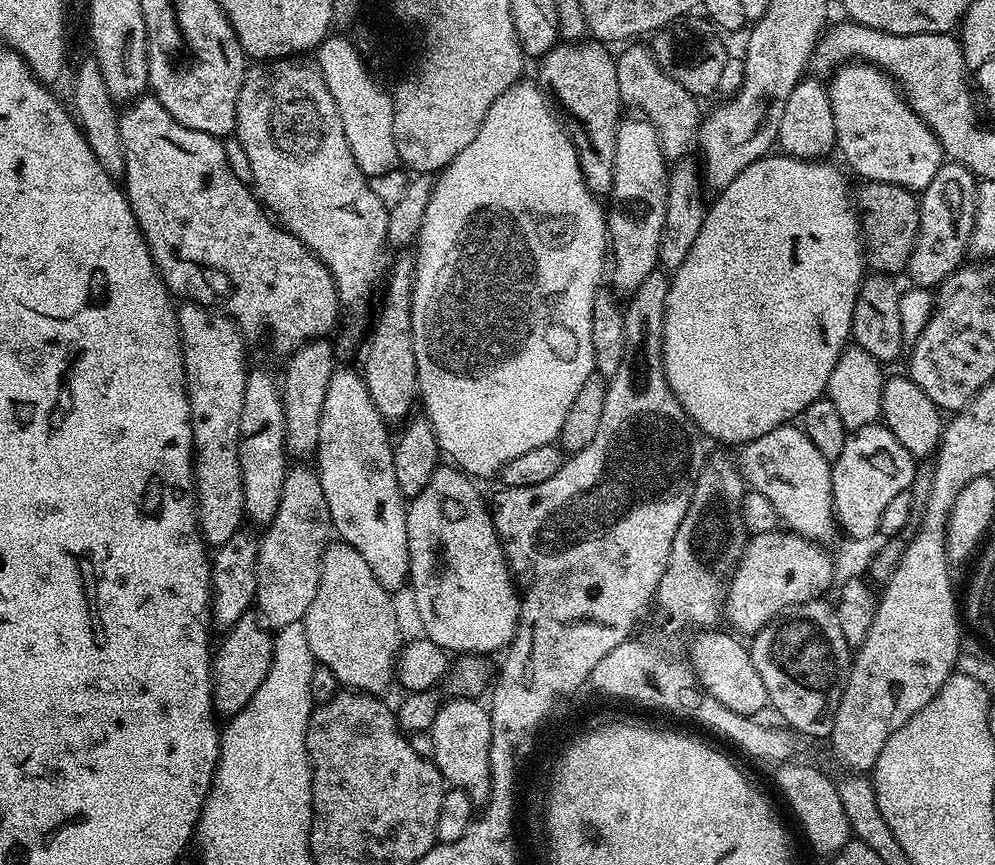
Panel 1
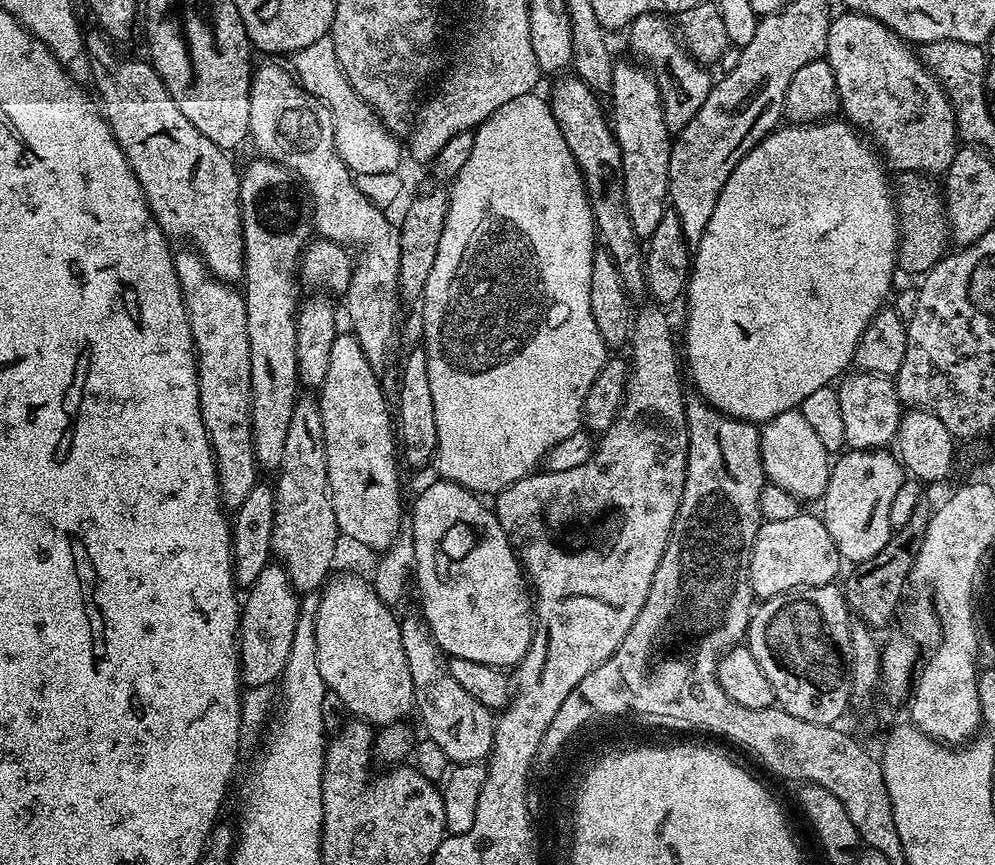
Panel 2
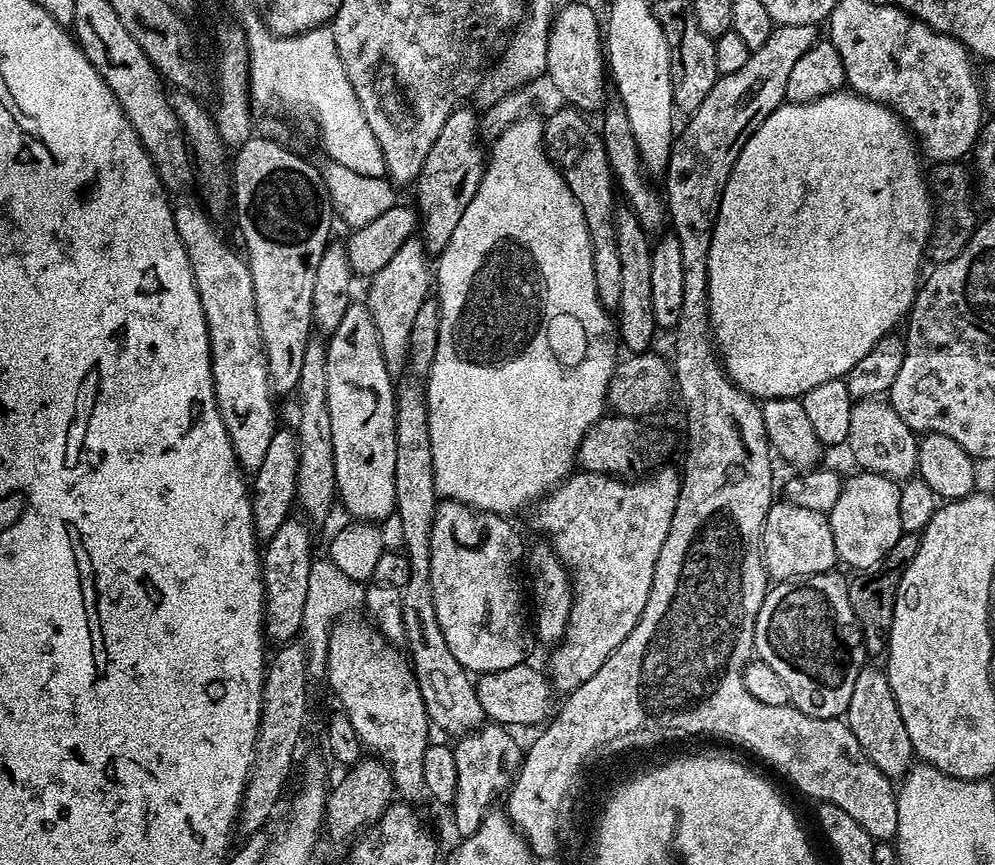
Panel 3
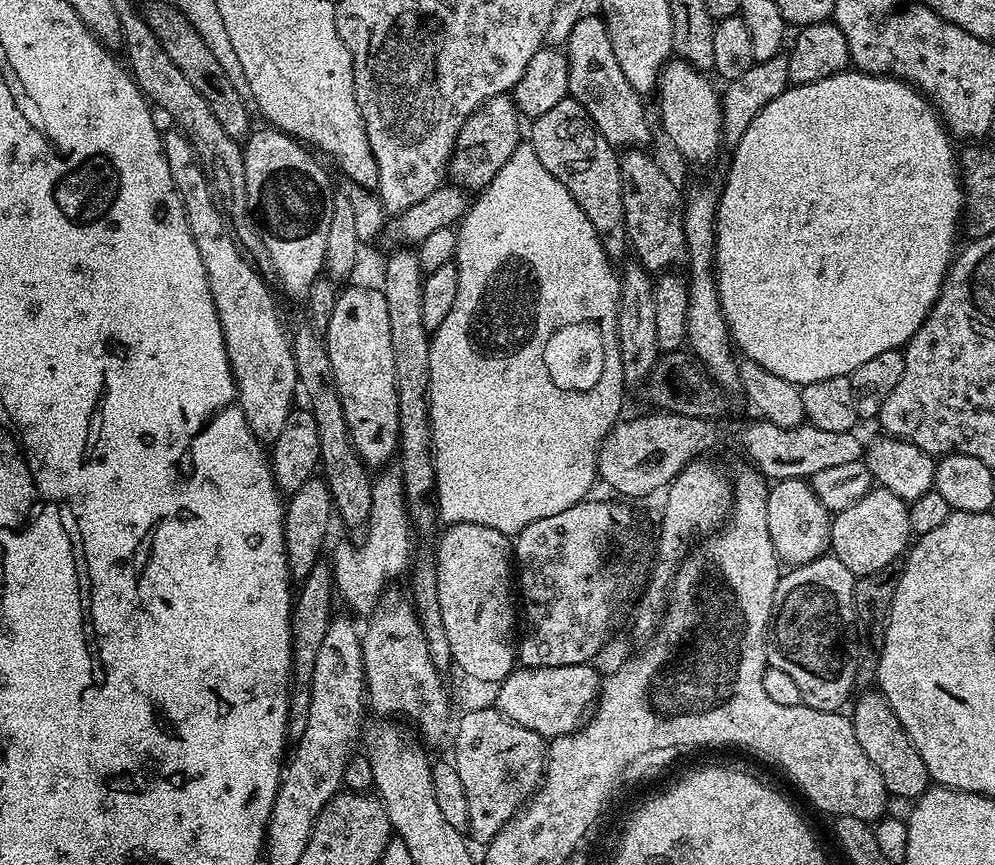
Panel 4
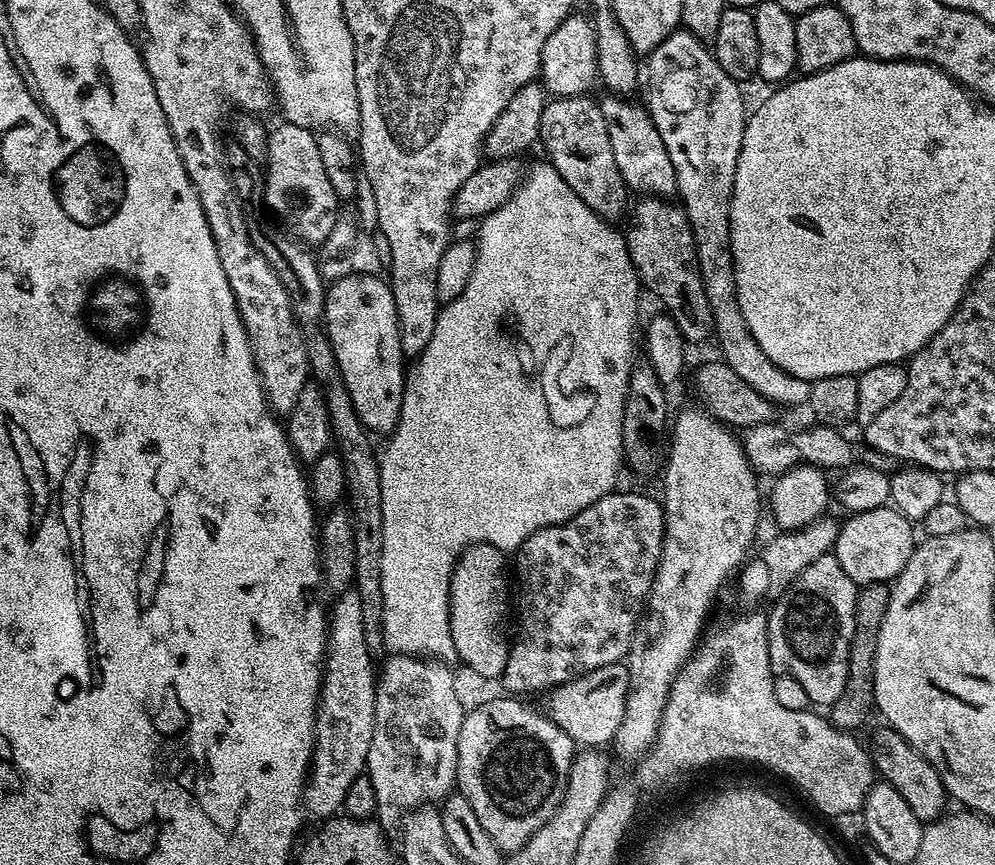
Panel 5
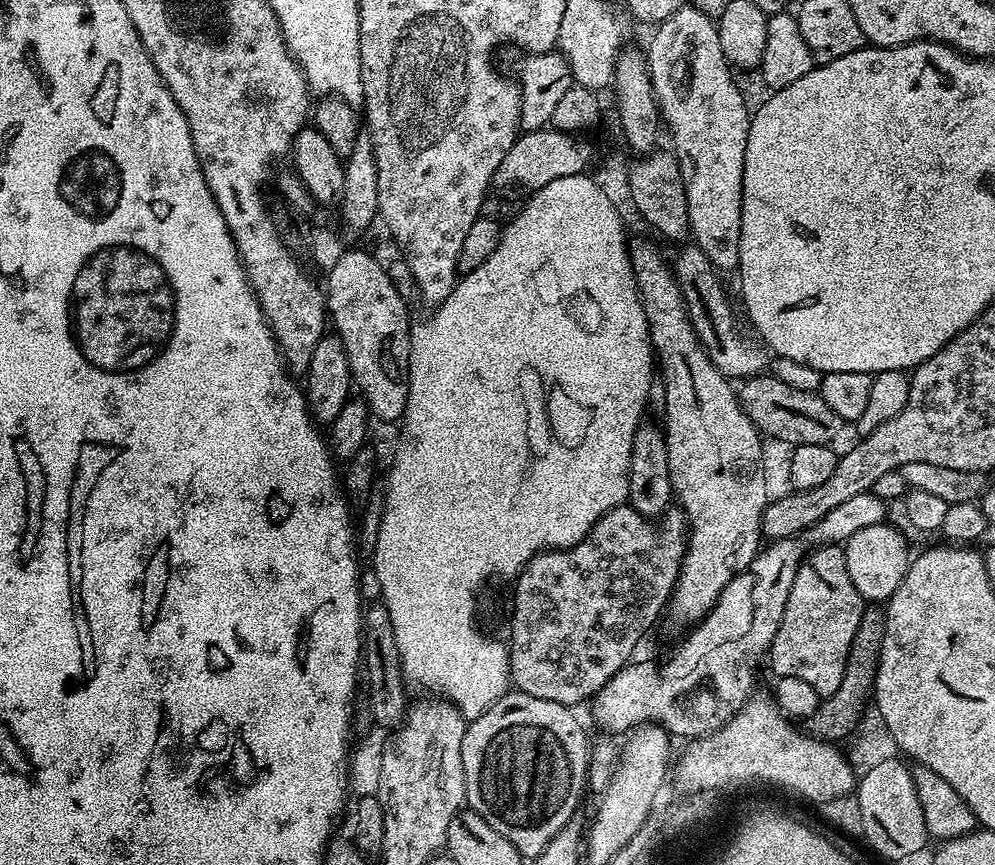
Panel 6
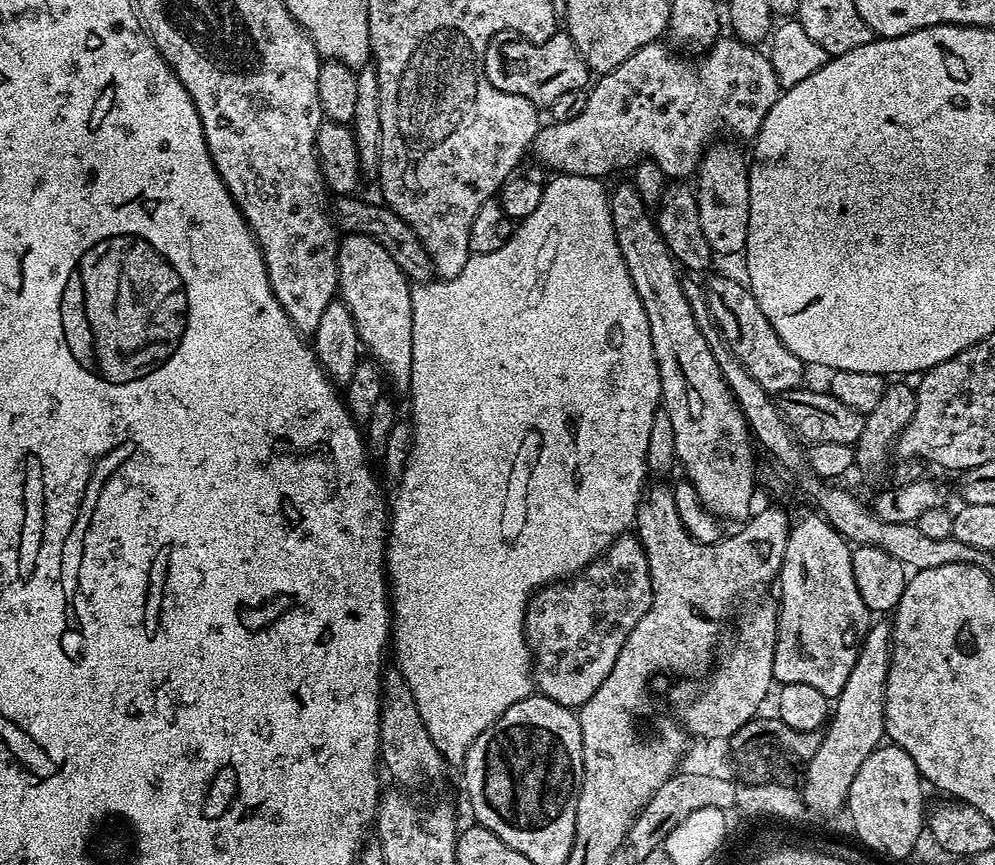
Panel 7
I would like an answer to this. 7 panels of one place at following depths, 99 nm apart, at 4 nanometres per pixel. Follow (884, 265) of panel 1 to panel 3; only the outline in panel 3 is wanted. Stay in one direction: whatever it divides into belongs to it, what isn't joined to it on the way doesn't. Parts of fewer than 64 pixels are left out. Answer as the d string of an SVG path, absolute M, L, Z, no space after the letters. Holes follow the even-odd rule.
M960 162L950 164L933 163L927 169L926 179L929 189L934 197L934 219L932 232L928 236L926 256L933 265L950 262L950 258L958 258L962 250L976 233L978 219L976 208L972 205L972 192L974 196L974 176L971 171L964 169Z

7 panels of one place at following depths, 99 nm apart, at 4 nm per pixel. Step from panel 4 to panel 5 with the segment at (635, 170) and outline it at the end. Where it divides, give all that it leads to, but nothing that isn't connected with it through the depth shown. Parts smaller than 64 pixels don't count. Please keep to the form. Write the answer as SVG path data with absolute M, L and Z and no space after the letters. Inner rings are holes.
M644 196L631 209L627 217L628 228L626 227L626 239L628 241L628 253L632 259L634 272L640 275L639 283L645 289L649 288L662 303L665 304L667 315L674 318L678 330L682 330L685 341L689 345L700 344L707 336L713 335L712 327L712 307L710 302L706 302L706 286L702 282L702 274L698 266L698 254L694 246L694 234L690 230L690 222L686 218L683 207L679 203L668 198L659 196Z

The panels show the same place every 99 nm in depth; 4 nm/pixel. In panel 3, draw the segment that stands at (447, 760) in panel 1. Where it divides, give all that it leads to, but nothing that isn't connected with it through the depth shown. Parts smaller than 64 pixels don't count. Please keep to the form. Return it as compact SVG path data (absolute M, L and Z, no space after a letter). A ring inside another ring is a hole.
M408 384L402 387L396 394L396 453L394 454L394 490L396 491L396 511L395 515L400 516L400 532L404 535L404 547L402 552L408 557L410 576L406 582L402 592L402 626L404 627L403 643L408 644L406 647L407 655L410 657L410 663L413 672L416 673L416 681L418 682L418 690L422 690L422 698L424 705L428 711L428 719L433 725L436 724L444 732L449 732L452 738L459 738L468 735L469 732L475 732L477 728L485 723L486 717L482 710L482 702L476 693L476 686L473 677L458 662L458 658L454 658L454 654L450 654L450 646L446 646L446 638L442 635L442 626L438 626L438 610L434 610L434 590L430 586L430 530L434 522L434 514L436 513L436 505L438 503L438 489L436 487L436 471L434 470L434 454L430 450L430 422L428 421L428 398L423 387L420 388L416 384Z

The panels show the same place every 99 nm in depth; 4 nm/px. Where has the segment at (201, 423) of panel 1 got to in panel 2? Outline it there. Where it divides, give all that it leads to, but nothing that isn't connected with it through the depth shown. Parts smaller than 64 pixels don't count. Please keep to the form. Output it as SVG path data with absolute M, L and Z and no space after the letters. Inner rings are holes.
M195 250L177 251L174 270L184 295L184 309L196 347L198 398L202 422L212 443L220 500L225 509L235 510L246 502L246 494L258 483L258 465L252 441L252 383L250 382L250 338L246 334L243 295L231 283L220 280Z

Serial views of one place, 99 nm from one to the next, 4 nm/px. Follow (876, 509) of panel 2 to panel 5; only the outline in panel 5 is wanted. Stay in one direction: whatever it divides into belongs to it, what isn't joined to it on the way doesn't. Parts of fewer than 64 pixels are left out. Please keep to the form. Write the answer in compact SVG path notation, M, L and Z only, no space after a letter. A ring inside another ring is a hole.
M891 506L858 512L849 515L847 519L848 521L845 519L840 525L834 549L842 570L858 586L895 581L906 562L910 562L918 543L918 537L912 533L913 521Z

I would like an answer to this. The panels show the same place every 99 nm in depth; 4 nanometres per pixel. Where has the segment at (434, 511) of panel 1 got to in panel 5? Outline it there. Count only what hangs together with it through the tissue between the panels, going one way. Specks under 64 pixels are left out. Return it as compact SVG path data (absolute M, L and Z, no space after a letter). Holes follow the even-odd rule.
M472 544L460 554L456 569L452 571L450 582L450 632L454 638L454 648L459 663L465 668L474 670L482 678L501 677L506 670L510 632L504 627L508 624L508 576L504 573L505 553L489 544Z

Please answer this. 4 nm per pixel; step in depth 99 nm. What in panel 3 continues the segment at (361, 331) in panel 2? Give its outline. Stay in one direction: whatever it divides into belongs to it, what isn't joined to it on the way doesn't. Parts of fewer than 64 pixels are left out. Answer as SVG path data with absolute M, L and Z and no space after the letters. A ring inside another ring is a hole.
M420 242L402 245L394 254L394 258L390 258L390 262L382 266L382 270L378 270L370 277L366 303L374 318L374 326L378 330L386 370L393 378L400 378L400 375L406 372L410 325L418 314L418 306L422 306L422 302L429 299L430 285L433 280L429 257L424 251L423 243Z

